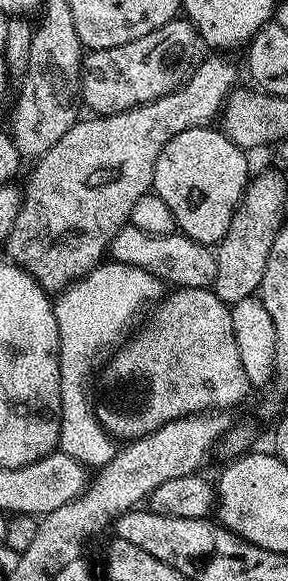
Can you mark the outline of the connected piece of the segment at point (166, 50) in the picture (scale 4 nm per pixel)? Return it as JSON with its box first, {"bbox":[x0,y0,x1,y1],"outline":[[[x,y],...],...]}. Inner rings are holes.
{"bbox":[79,16,205,116],"outline":[[[183,16],[117,48],[84,53],[79,76],[82,105],[95,116],[137,108],[182,86],[204,57],[205,47],[195,25]]]}

